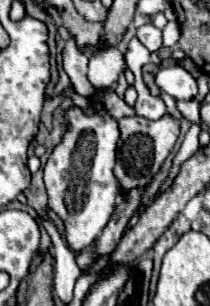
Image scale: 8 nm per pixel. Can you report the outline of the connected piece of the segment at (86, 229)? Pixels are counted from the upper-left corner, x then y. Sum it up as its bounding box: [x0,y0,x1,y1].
[44,101,120,253]

